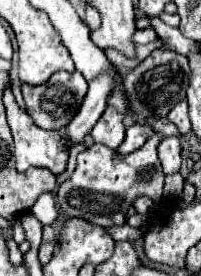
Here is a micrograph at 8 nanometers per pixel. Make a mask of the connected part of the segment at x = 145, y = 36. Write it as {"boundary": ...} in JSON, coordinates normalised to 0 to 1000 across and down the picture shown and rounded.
{"boundary":[[[736,98],[736,105],[697,105],[677,127],[667,127],[667,156],[687,156],[687,163],[726,163],[726,156],[766,156],[766,149],[786,149],[796,134],[776,127],[776,112],[756,105],[756,98]]]}

